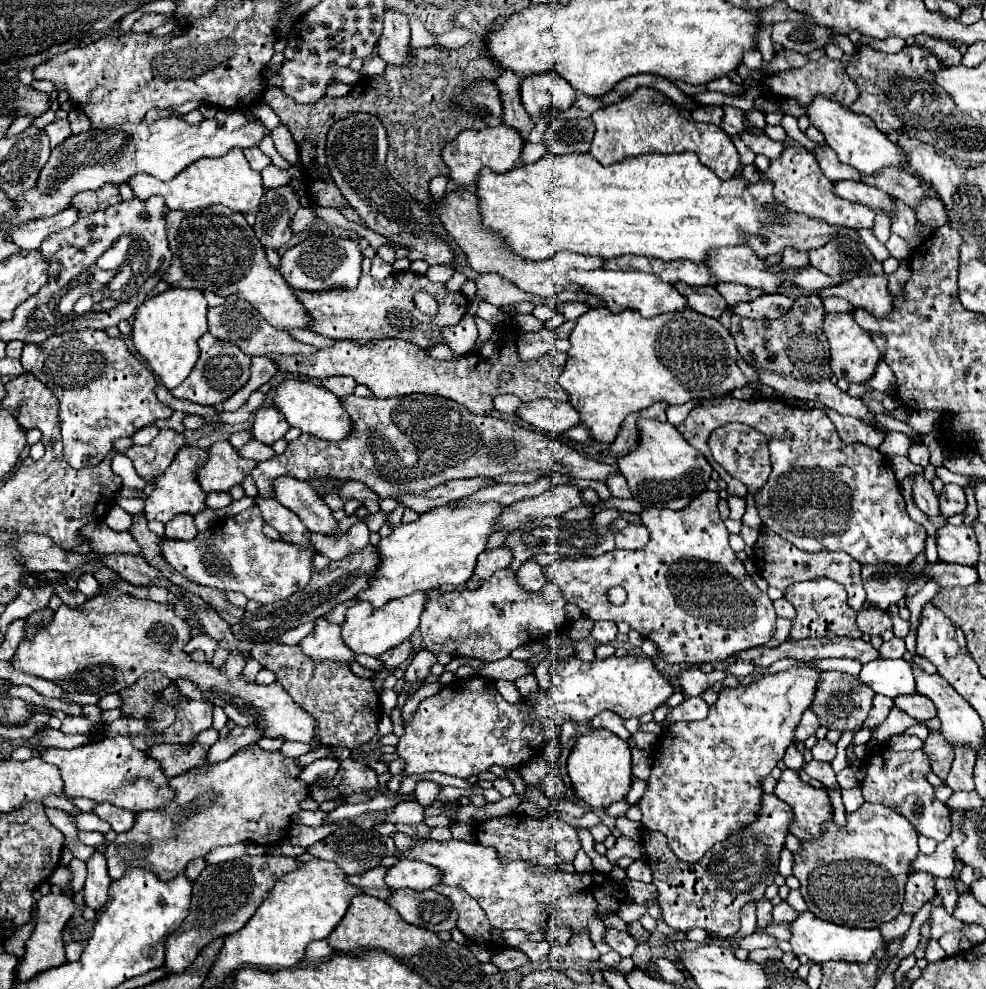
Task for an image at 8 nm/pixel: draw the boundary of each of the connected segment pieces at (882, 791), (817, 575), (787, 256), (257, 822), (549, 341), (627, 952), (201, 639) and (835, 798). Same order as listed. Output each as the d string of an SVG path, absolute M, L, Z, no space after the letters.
M874 745L868 749L866 759L862 761L862 769L866 771L866 779L860 783L864 801L882 803L882 805L896 809L916 827L920 835L932 837L938 843L942 843L948 837L950 809L942 801L936 799L934 787L926 779L926 775L932 769L930 769L930 759L922 749L896 753L888 749L888 745Z
M762 527L760 531L760 539L754 545L754 559L760 567L760 575L768 581L768 585L778 587L780 591L786 591L786 587L800 583L800 581L814 581L814 579L832 579L840 585L844 585L844 589L848 591L848 605L852 609L862 609L864 599L866 599L866 591L862 585L862 577L860 577L860 563L856 563L850 555L844 555L844 551L822 551L820 555L812 555L806 551L800 551L798 547L792 547L792 543L788 543L786 539L780 539L780 535L772 535L772 531L768 531L768 527Z
M796 249L784 251L782 263L784 263L784 267L788 267L788 269L806 269L806 267L810 267L808 253L800 253L800 251L796 251Z
M254 743L222 763L196 767L172 777L170 787L176 791L172 803L164 809L138 813L134 827L106 845L108 875L120 879L124 869L134 865L170 881L194 857L206 857L220 845L246 841L274 845L282 841L290 829L292 815L300 813L300 803L310 797L310 785L300 781L302 771L304 767L296 759L284 757L280 751L268 753Z
M540 329L536 333L524 333L518 337L518 353L520 359L538 359L546 351L554 349L556 337L550 329Z
M606 929L606 943L620 953L620 957L632 957L636 951L636 941L628 931L608 931Z
M198 635L192 638L184 647L185 651L202 650L206 653L206 660L211 661L214 651L219 647L219 643L210 636Z
M828 791L830 799L832 799L832 805L834 805L834 823L838 827L846 827L848 819L846 819L846 809L844 809L844 803L842 803L842 797L838 791Z

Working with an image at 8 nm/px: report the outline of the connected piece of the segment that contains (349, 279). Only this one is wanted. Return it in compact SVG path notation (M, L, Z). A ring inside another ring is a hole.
M312 235L282 255L280 273L288 281L288 285L298 291L312 291L312 293L332 289L352 291L360 279L360 263L362 253L358 241L334 239L328 235Z

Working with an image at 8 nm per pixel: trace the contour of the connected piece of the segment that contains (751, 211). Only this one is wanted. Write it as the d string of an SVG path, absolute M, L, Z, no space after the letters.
M546 153L540 161L532 163L532 165L520 165L508 173L502 175L492 175L492 171L484 171L484 175L480 175L480 183L478 187L478 197L480 197L480 213L482 213L482 225L484 227L492 227L494 231L500 233L500 237L504 237L508 249L516 251L516 255L526 257L526 259L548 259L552 255L556 255L558 251L566 249L572 253L580 253L580 255L596 255L596 257L604 257L604 259L612 259L612 257L620 257L620 255L642 255L642 257L658 257L662 261L674 261L674 259L690 259L694 263L706 263L710 257L710 251L716 251L720 247L736 247L736 245L744 245L748 243L750 237L756 237L762 233L762 229L772 229L774 225L782 225L784 223L784 215L788 213L788 209L780 203L776 203L772 189L774 185L766 179L760 179L756 183L748 183L744 177L732 177L728 181L722 181L720 177L716 177L714 171L710 171L708 167L704 167L698 157L694 153L670 153L670 155L662 155L662 153L646 153L640 157L626 157L620 163L608 165L604 167L596 157L592 157L590 153L570 153L570 155L550 155Z

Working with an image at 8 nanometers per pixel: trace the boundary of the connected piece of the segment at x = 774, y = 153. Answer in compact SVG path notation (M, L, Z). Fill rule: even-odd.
M746 133L746 135L742 135L740 139L746 143L748 149L752 149L752 151L758 153L758 155L768 157L770 161L776 159L776 157L780 155L780 151L784 151L784 147L786 147L786 145L780 143L780 141L772 141L772 139L768 139L764 133L760 133L760 135Z

